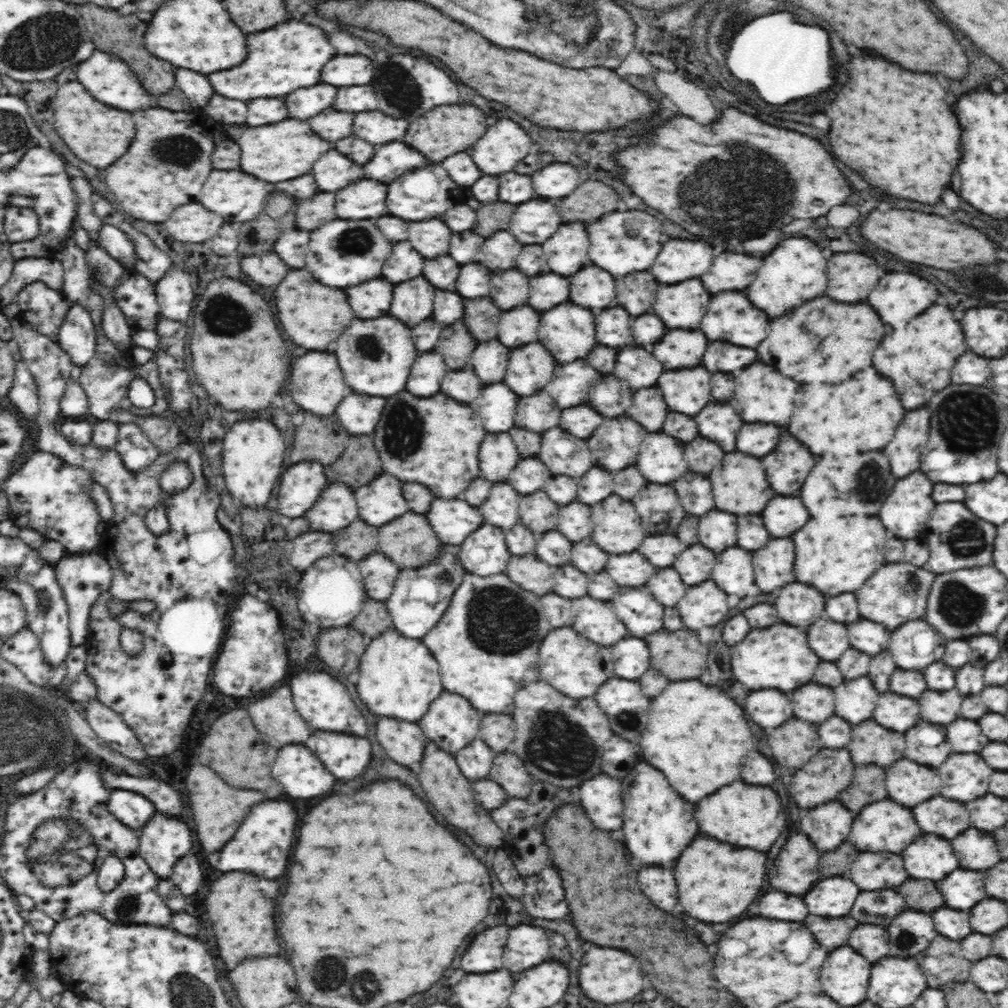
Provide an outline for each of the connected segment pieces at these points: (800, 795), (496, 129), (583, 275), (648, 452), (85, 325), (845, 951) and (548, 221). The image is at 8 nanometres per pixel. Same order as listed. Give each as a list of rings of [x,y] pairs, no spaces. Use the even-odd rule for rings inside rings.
[[[822,750],[792,776],[790,794],[804,808],[830,802],[850,784],[852,772],[854,764],[848,750]]]
[[[496,120],[468,154],[484,174],[502,174],[528,156],[530,148],[530,136],[516,122]]]
[[[598,266],[584,268],[570,276],[570,300],[578,306],[600,310],[608,308],[616,298],[614,276]]]
[[[662,432],[648,434],[640,446],[636,466],[646,480],[670,484],[688,470],[684,460],[684,442]]]
[[[77,302],[71,304],[58,334],[57,342],[75,366],[83,367],[95,356],[97,334],[88,312]]]
[[[850,946],[830,952],[822,968],[822,988],[840,1006],[860,1006],[866,1000],[872,964]]]
[[[530,200],[516,206],[510,222],[510,232],[522,244],[542,244],[558,230],[558,226],[560,218],[550,202]]]

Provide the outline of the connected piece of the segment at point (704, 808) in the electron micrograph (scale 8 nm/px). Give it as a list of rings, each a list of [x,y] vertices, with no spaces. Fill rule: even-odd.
[[[732,782],[718,792],[706,796],[706,800],[696,804],[694,816],[702,834],[722,842],[740,844],[740,848],[752,848],[758,852],[770,850],[770,846],[786,828],[786,812],[778,794],[772,788],[752,786],[744,782]]]

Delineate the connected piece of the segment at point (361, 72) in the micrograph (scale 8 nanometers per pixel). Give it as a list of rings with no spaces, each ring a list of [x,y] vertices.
[[[336,56],[322,68],[322,82],[332,86],[368,84],[372,70],[374,66],[366,56]]]

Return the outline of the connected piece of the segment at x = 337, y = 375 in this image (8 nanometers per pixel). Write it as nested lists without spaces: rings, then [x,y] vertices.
[[[308,352],[304,356],[300,356],[294,364],[292,364],[292,372],[290,372],[290,394],[294,398],[296,404],[300,404],[304,410],[314,412],[318,416],[328,416],[336,410],[338,402],[348,396],[348,388],[344,384],[342,378],[342,370],[338,368],[336,356],[334,354],[326,354],[326,352]]]

